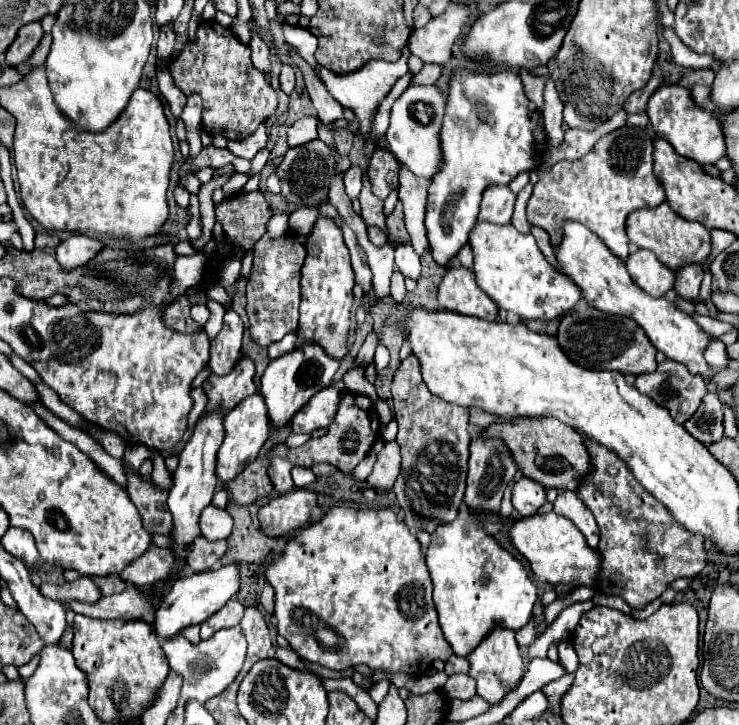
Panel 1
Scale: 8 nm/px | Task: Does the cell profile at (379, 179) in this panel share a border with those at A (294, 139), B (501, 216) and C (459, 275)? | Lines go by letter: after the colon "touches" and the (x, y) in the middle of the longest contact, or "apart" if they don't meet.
A: apart
B: apart
C: apart

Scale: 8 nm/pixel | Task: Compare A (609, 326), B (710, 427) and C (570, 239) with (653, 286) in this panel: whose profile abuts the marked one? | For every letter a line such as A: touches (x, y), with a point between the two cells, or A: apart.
A: apart
B: apart
C: touches (638, 285)

